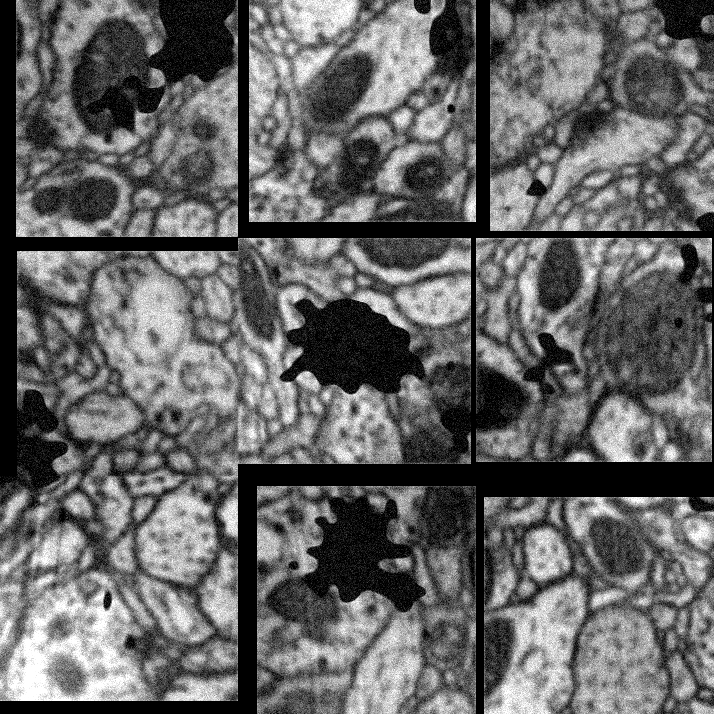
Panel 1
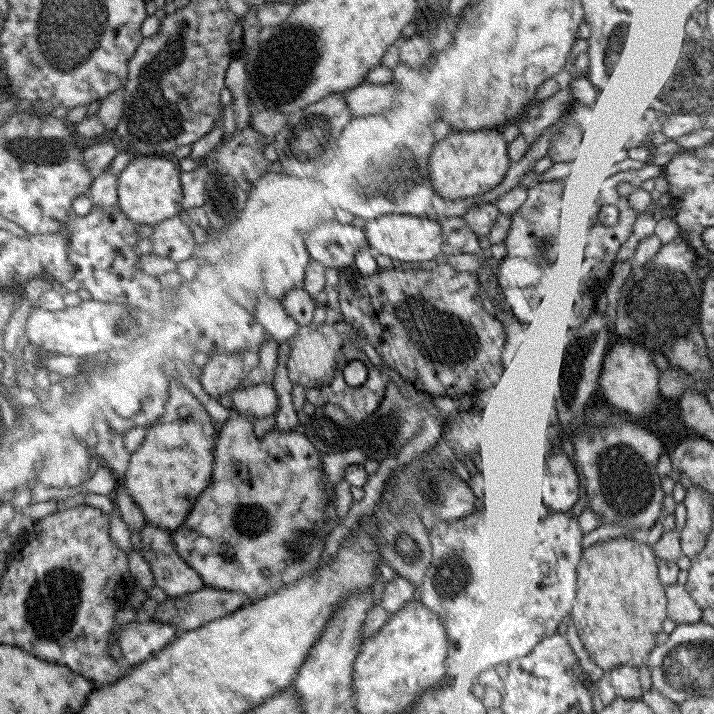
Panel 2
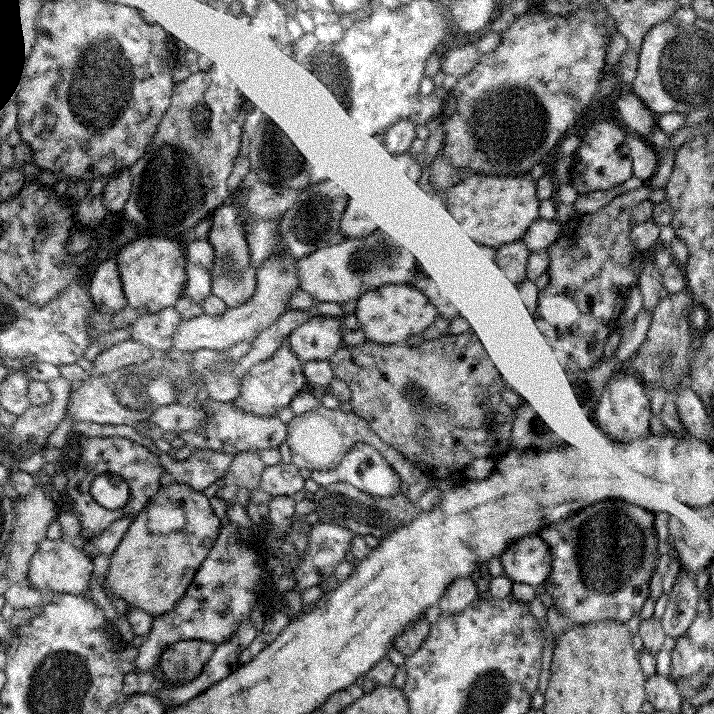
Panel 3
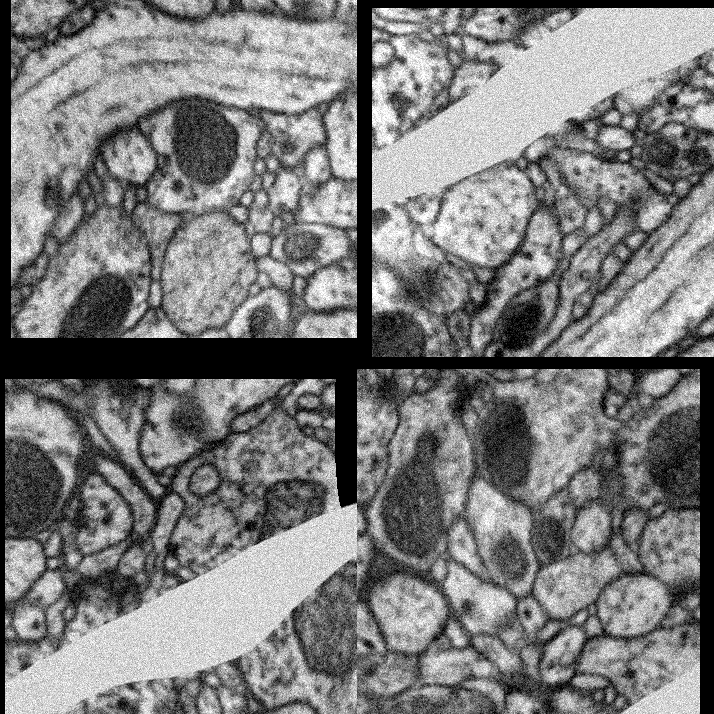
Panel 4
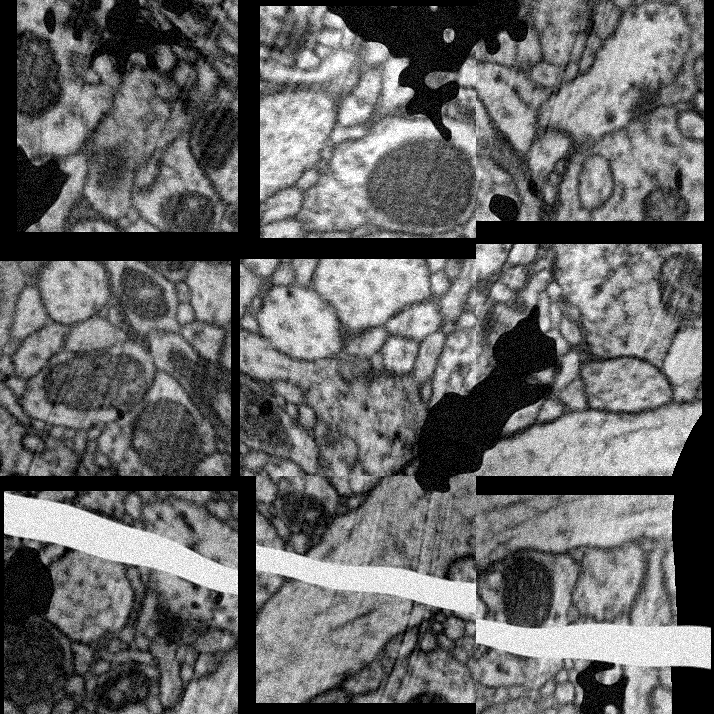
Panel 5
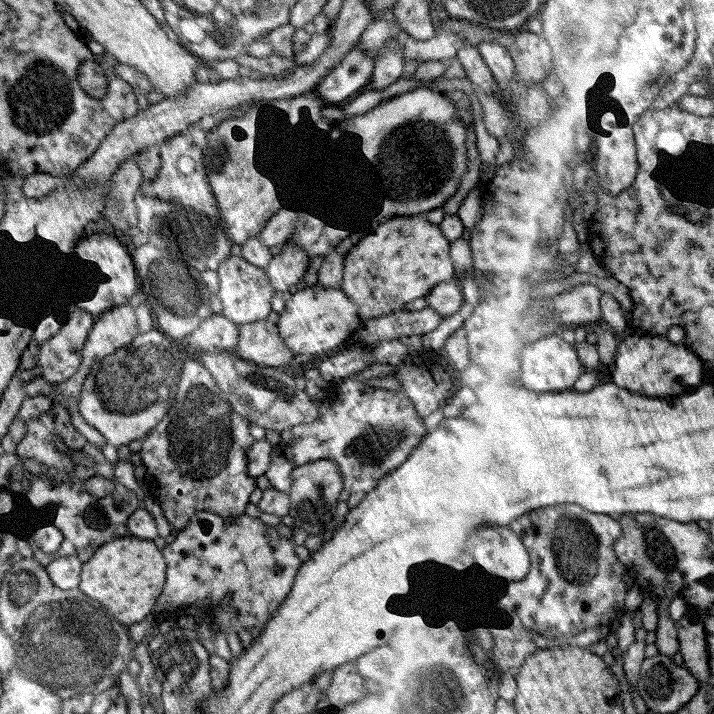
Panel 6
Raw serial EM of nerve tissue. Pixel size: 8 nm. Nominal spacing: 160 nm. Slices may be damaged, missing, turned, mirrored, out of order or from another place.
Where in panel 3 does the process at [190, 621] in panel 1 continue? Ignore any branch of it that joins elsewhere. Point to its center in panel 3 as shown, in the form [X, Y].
[184, 662]

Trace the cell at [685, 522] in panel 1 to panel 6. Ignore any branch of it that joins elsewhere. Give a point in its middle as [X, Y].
[674, 559]

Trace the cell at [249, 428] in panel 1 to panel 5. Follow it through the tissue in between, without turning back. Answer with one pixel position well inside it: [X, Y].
[108, 498]

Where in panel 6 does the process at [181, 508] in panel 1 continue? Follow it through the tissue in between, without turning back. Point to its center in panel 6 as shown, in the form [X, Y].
[130, 575]

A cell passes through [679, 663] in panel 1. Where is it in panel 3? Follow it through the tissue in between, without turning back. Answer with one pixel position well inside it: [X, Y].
[660, 693]

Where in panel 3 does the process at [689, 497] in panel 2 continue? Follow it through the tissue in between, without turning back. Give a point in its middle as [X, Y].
[681, 609]

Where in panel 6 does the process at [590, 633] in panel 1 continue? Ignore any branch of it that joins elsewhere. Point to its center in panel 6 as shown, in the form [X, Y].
[569, 703]

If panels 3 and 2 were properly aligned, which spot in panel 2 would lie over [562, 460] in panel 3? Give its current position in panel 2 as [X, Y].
[584, 397]

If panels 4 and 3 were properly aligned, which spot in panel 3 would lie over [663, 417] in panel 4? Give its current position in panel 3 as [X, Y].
[473, 89]

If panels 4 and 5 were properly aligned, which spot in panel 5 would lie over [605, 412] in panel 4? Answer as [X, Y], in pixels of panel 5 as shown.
[342, 133]

